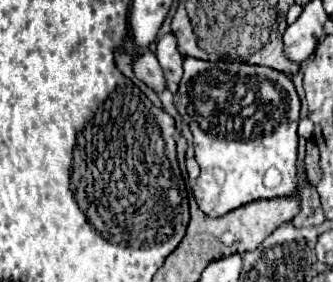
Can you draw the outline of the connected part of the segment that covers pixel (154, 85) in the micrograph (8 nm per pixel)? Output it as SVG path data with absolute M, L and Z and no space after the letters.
M145 52L141 54L135 62L133 62L133 72L139 80L143 80L153 92L163 92L167 90L167 84L165 84L165 78L163 78L163 72L161 72L161 66L155 58L153 52Z

